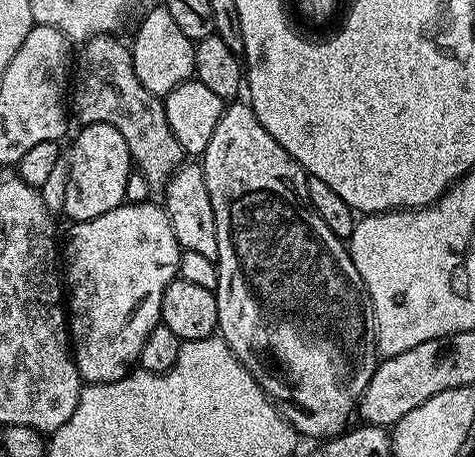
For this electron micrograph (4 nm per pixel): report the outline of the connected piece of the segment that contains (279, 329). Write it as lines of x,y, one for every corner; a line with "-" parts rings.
235,100
224,109
221,120
217,124
213,136
209,140
209,148
201,156
201,165
205,184
209,188
209,200
213,204
213,216
217,220
217,267
219,275
215,278
213,289
217,300
217,320
219,321
217,330
224,342
229,344
229,348
241,360
243,367
250,372
257,380
257,384
268,398
274,402
279,414
286,422
300,435
315,440
326,440
334,438
348,429
351,414
356,413
359,405
359,397
365,392
369,380
373,376
375,367
379,365
381,358
375,349
375,318
371,315
371,301
367,295
365,284
361,280
361,272
351,259
350,249
345,245
344,239
337,237
329,228
326,227
325,220
321,218
317,211
310,204
307,195
307,185
309,175
300,166
269,132
257,120
257,116
251,111
250,105
243,100

